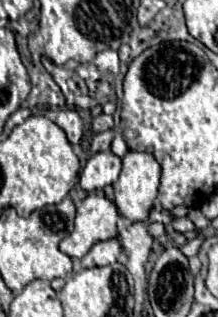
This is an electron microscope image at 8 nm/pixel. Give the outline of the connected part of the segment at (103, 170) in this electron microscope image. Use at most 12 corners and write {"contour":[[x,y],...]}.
{"contour":[[113,153],[93,155],[79,175],[91,193],[113,185],[121,159]]}

